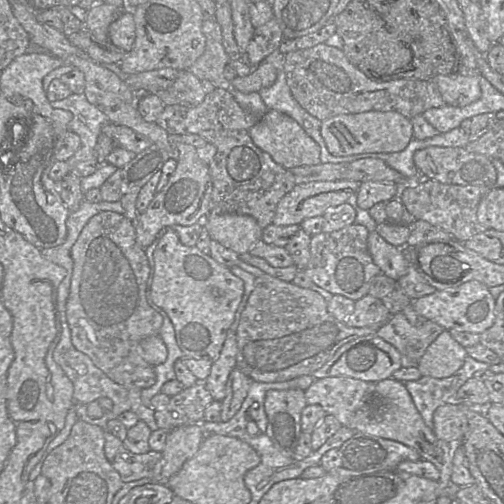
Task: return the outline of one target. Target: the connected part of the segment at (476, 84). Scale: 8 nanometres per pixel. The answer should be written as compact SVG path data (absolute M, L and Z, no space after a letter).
M462 71L452 75L438 75L433 80L444 102L455 107L464 107L481 96L480 73Z

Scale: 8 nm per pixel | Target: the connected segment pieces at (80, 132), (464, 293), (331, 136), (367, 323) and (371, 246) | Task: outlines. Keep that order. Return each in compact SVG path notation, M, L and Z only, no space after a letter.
M71 93L62 100L50 102L50 105L71 112L72 120L68 124L68 131L80 137L82 146L95 149L101 128L109 121L103 112L88 102L84 93Z
M471 280L447 290L436 290L434 293L413 300L414 310L427 320L442 326L445 330L455 329L480 335L490 328L495 321L496 299L489 288L479 281Z
M367 111L336 115L322 121L320 130L328 151L334 156L368 152L400 152L414 138L412 122L395 111Z
M367 294L355 301L354 311L344 323L349 327L370 327L378 330L391 316L381 300Z
M376 231L369 232L367 247L373 262L386 276L397 281L407 273L409 262L403 249L388 243Z

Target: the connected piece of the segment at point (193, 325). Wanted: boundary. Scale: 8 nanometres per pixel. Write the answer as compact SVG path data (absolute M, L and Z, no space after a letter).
M175 231L160 238L153 258L150 298L170 318L180 350L185 357L216 360L241 302L243 280L196 246L182 244Z

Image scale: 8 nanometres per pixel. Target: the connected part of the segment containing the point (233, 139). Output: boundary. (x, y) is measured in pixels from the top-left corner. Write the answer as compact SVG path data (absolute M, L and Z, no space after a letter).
M207 130L200 136L216 147L216 154L208 164L213 183L209 214L248 215L255 218L262 229L270 225L278 203L296 186L291 171L258 148L246 130Z

